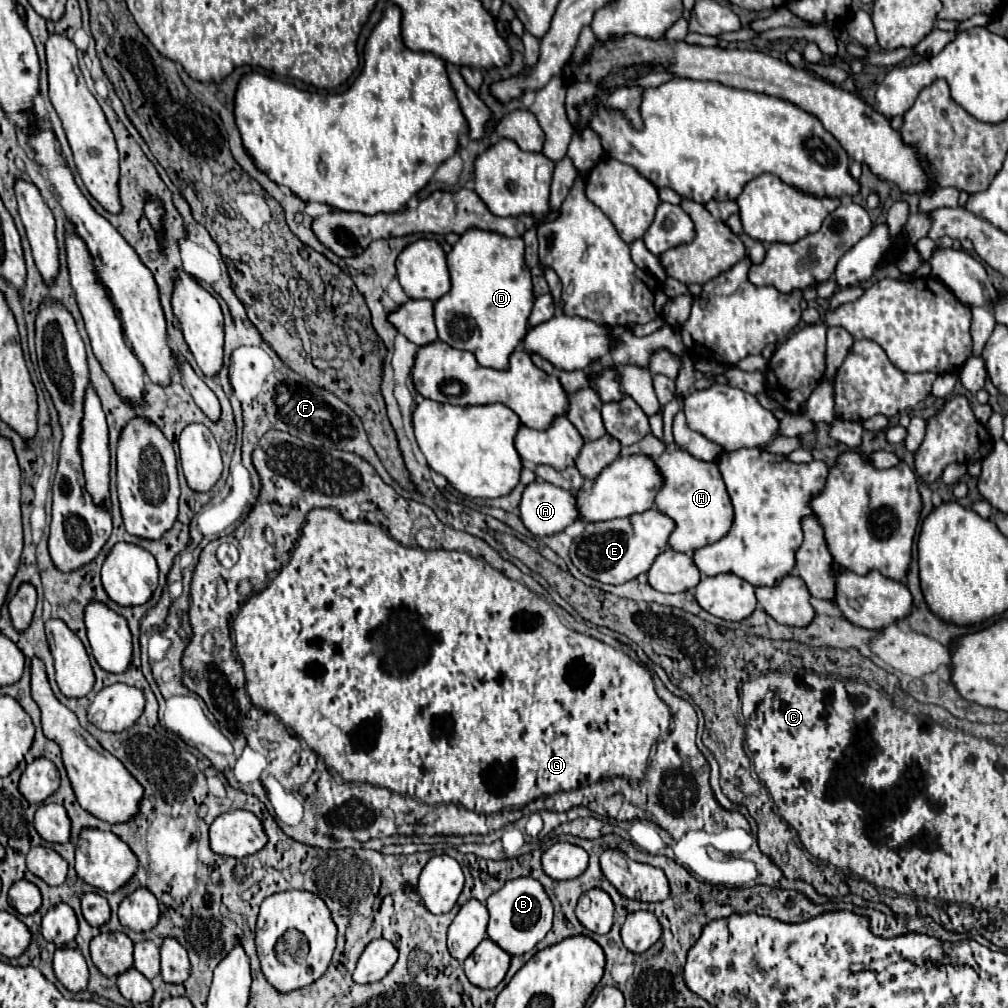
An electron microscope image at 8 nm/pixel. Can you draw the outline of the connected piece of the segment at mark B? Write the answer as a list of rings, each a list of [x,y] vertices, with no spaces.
[[[517,878],[505,882],[501,890],[489,896],[487,908],[491,914],[487,936],[509,956],[521,956],[533,950],[553,926],[553,904],[535,878]]]

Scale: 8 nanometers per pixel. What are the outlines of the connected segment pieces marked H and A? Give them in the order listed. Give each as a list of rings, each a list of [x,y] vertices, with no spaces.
[[[677,448],[665,450],[655,460],[655,466],[663,480],[655,496],[655,508],[675,522],[675,530],[669,536],[669,546],[677,552],[691,554],[693,550],[723,538],[723,534],[727,534],[727,530],[731,528],[733,510],[723,480],[719,478],[717,464],[703,462],[693,454],[689,454],[687,450]]]
[[[535,480],[523,490],[519,518],[525,528],[539,538],[557,534],[579,518],[575,510],[575,496],[563,488],[551,486],[549,482]]]

